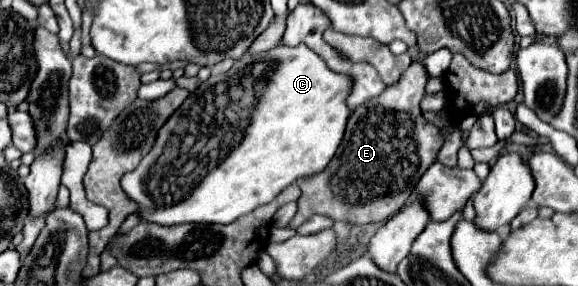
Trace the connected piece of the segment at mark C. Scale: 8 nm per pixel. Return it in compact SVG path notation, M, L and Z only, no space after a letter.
M300 43L296 47L278 45L272 51L264 51L264 55L244 55L242 59L238 59L232 65L230 71L226 71L224 75L216 75L216 77L212 75L206 83L200 83L196 87L196 91L190 93L190 97L180 105L180 109L176 113L172 113L172 117L160 129L152 151L140 161L136 171L130 171L128 175L122 177L122 189L128 193L128 197L132 197L138 203L138 207L140 207L138 213L140 213L142 221L152 221L152 223L158 223L158 225L232 223L240 215L246 215L252 209L256 209L264 203L270 203L282 189L286 189L294 181L298 181L302 177L318 175L320 171L326 169L326 165L334 157L334 153L336 153L336 149L342 141L344 129L346 129L346 121L348 121L348 115L350 115L350 107L348 107L346 101L348 101L350 93L352 93L352 77L332 71L320 59L320 55L316 55L310 47L304 47L304 43Z

